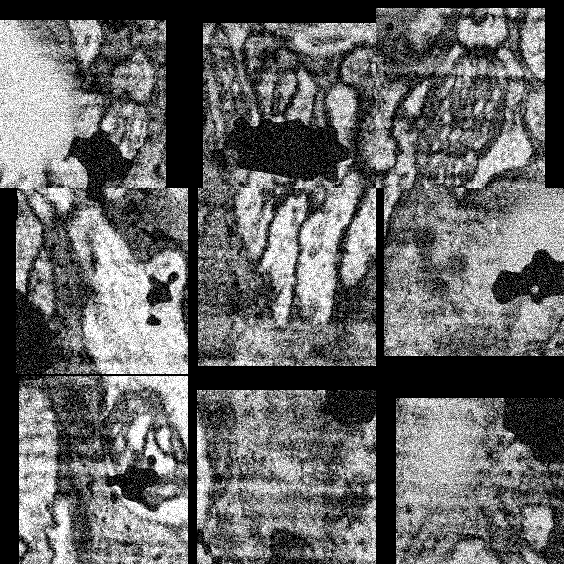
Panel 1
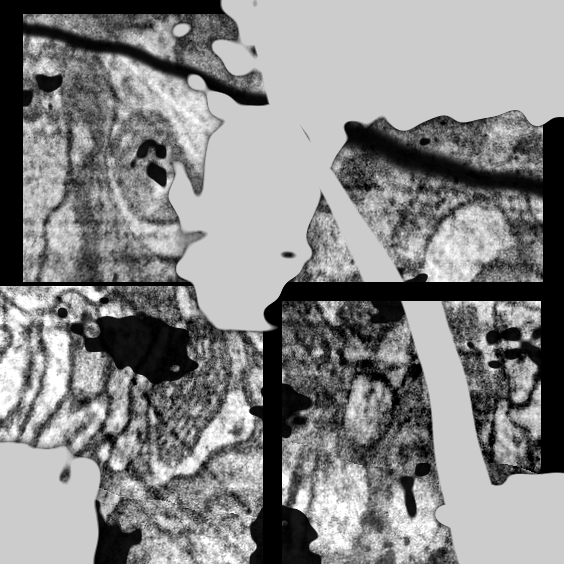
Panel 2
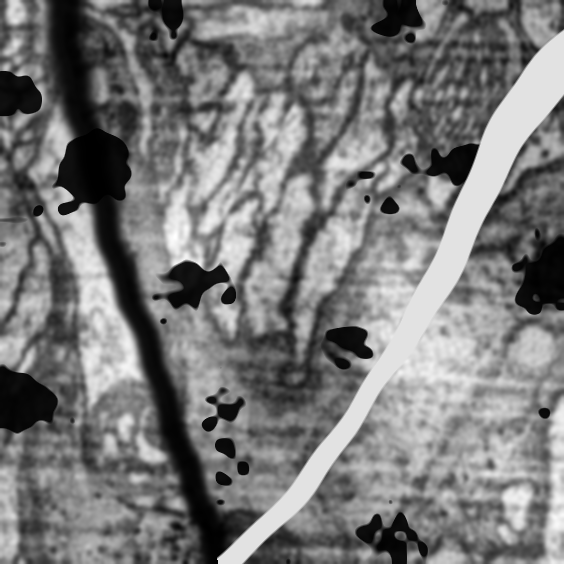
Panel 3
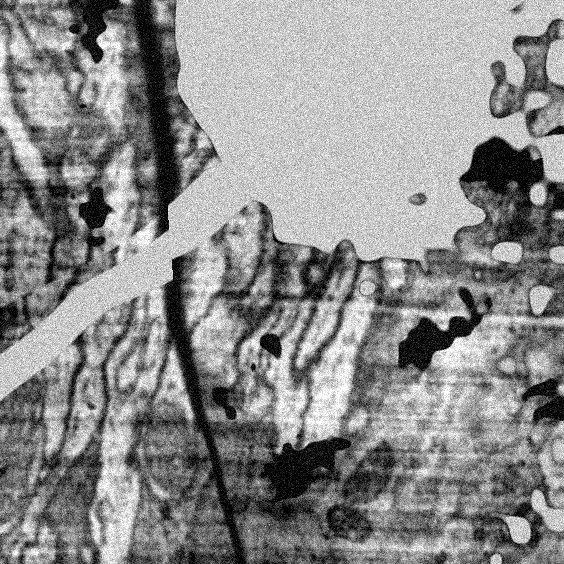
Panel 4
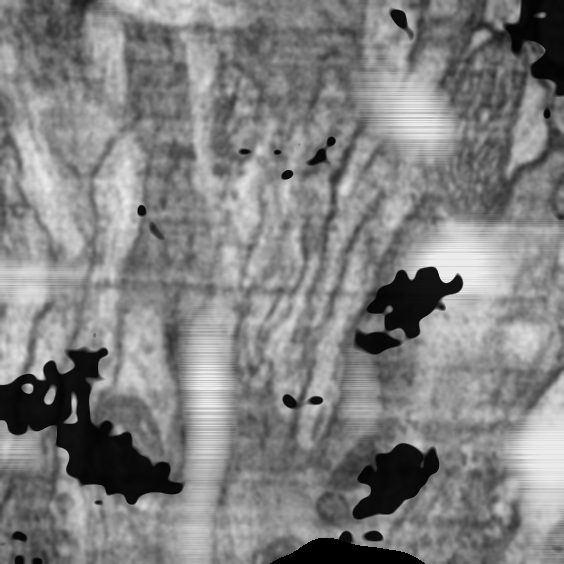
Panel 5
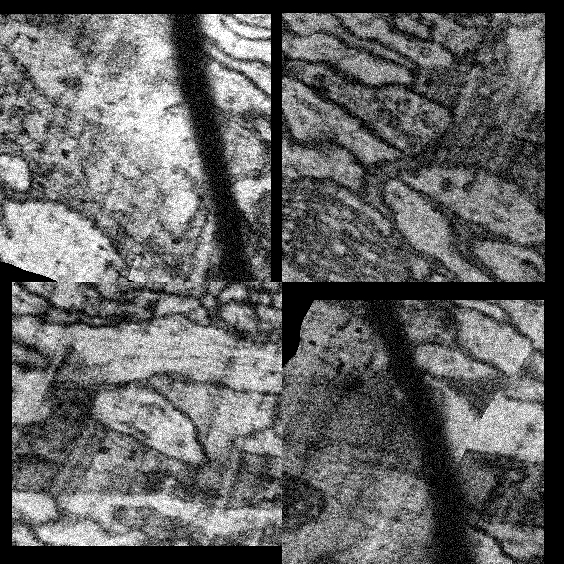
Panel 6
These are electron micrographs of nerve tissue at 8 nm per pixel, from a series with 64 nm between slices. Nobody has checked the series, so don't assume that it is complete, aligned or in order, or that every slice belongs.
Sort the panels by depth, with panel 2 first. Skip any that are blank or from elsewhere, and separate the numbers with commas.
2, 1, 3, 6, 5, 4

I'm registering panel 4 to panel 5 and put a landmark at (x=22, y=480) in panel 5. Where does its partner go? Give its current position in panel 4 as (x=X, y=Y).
(x=64, y=487)

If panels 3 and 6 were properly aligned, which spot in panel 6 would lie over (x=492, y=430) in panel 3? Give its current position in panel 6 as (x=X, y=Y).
(x=89, y=172)

